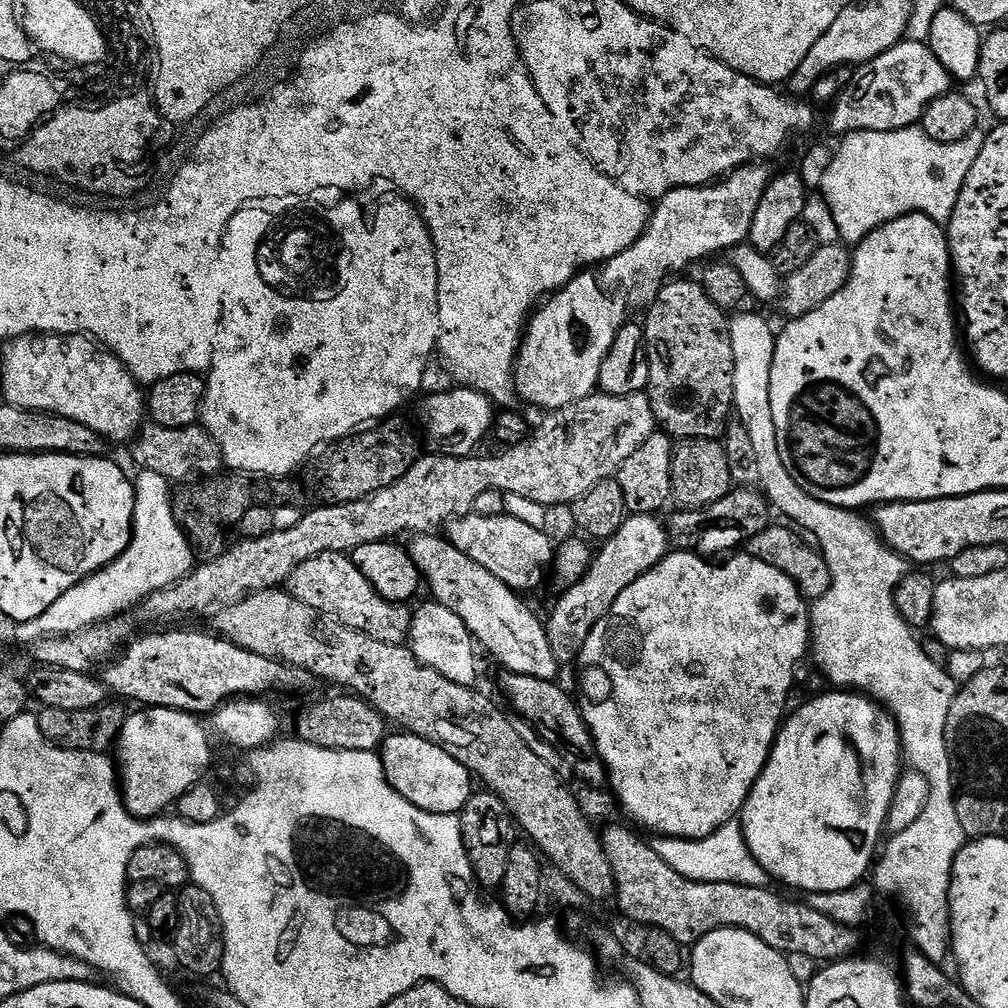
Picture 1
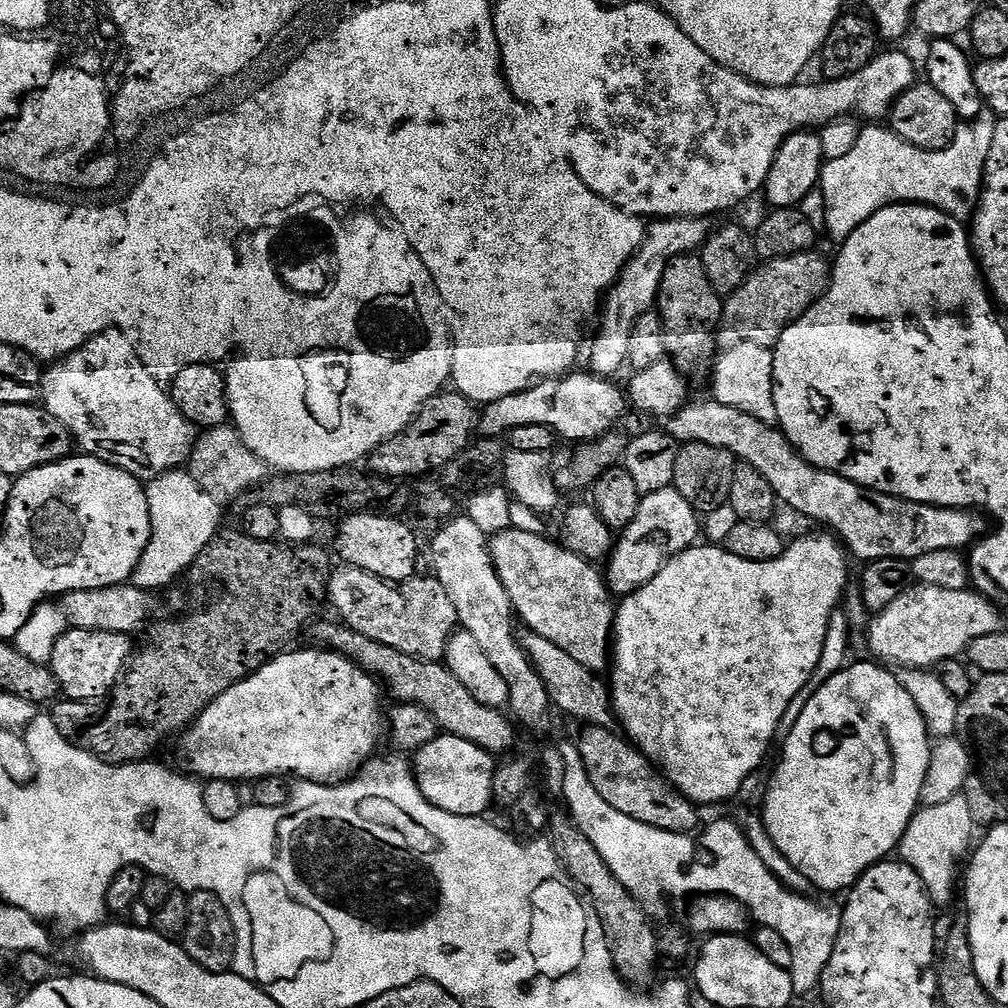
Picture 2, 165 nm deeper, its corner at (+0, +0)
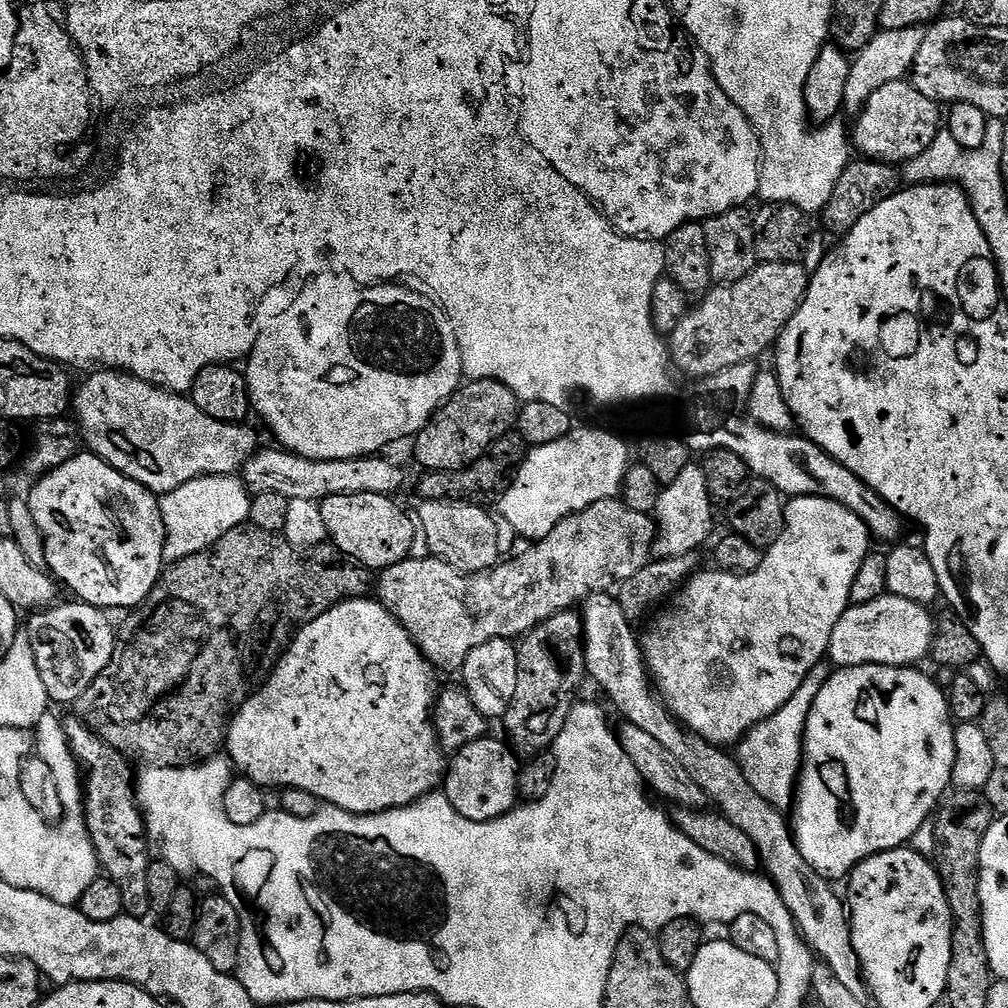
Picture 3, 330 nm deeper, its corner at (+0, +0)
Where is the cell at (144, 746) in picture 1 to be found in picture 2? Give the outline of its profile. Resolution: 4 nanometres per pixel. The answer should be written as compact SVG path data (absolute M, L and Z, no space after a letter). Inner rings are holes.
M311 646L304 648L301 652L292 652L285 650L279 656L275 656L268 664L263 664L258 671L244 680L240 680L226 694L222 694L212 703L206 711L193 722L192 727L183 733L184 741L180 744L180 752L184 755L184 760L188 763L187 771L193 777L210 780L231 780L241 782L240 780L249 780L255 782L262 780L266 776L282 776L293 778L300 776L301 781L310 784L339 784L345 780L351 780L369 760L377 755L376 747L380 744L380 728L385 727L386 716L382 711L380 713L380 692L381 685L375 676L364 671L359 664L355 664L348 656L343 656L340 652L329 650L324 646Z

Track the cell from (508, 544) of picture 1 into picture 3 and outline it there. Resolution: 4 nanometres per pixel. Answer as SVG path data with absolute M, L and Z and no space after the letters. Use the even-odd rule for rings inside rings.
M596 593L589 596L583 603L582 619L584 622L584 661L585 671L587 675L602 688L606 690L607 696L616 706L617 710L624 716L622 717L627 723L630 723L643 731L650 734L666 749L666 754L670 754L670 758L674 758L674 762L682 770L686 770L686 774L690 774L690 778L694 778L694 782L698 782L698 786L704 791L705 797L709 801L712 800L717 804L719 815L726 817L730 822L734 822L734 826L738 826L738 830L742 830L742 834L746 834L746 838L750 838L750 842L754 842L756 852L760 856L760 862L763 871L766 873L767 879L776 885L780 892L782 902L786 902L786 910L790 910L790 914L794 918L794 922L798 926L801 936L808 943L809 948L822 961L827 971L834 978L838 978L838 982L842 982L842 986L846 986L846 990L850 990L850 994L854 998L867 1001L870 993L867 983L862 975L860 959L852 945L852 925L850 917L846 911L846 904L843 899L836 897L836 892L831 883L825 877L819 876L806 862L806 858L800 856L800 851L794 839L793 829L786 821L785 813L774 810L774 806L770 806L764 798L758 793L752 791L752 787L744 781L744 776L740 772L739 767L730 757L726 756L717 745L709 744L703 740L701 736L694 732L689 732L664 705L664 701L652 687L652 679L644 661L643 649L641 648L639 639L632 634L633 625L628 621L622 613L619 601L611 593Z

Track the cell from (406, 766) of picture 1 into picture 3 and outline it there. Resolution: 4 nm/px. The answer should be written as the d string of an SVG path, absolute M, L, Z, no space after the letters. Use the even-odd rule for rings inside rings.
M485 738L478 742L470 742L470 746L451 757L442 781L442 792L462 818L488 824L492 820L507 816L517 807L517 757L513 749L501 740Z

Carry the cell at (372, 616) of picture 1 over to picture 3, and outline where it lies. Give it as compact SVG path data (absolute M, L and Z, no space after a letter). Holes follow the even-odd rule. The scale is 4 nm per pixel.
M613 498L594 502L586 510L570 514L546 538L535 541L527 550L505 559L486 572L465 574L445 560L409 558L383 569L378 576L380 605L410 634L418 650L428 659L433 669L459 673L466 658L478 646L491 640L523 638L546 618L559 612L575 609L596 593L611 593L626 578L634 578L654 556L656 546L655 519L649 514L630 510L623 499Z

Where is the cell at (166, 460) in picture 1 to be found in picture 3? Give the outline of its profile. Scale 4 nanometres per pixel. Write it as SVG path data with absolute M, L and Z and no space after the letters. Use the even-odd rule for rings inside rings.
M279 446L261 447L245 462L242 469L244 487L252 496L282 494L288 501L325 500L338 494L382 494L395 497L404 488L404 472L387 460L387 455L359 456L353 460L311 460L295 456Z

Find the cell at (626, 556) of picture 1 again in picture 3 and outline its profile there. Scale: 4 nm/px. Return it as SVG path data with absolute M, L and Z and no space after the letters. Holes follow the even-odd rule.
M689 462L686 470L674 478L661 491L658 506L654 513L656 522L655 555L659 559L678 558L699 553L699 548L708 540L712 532L712 511L714 505L710 498L710 490L706 486L706 474L699 463Z

